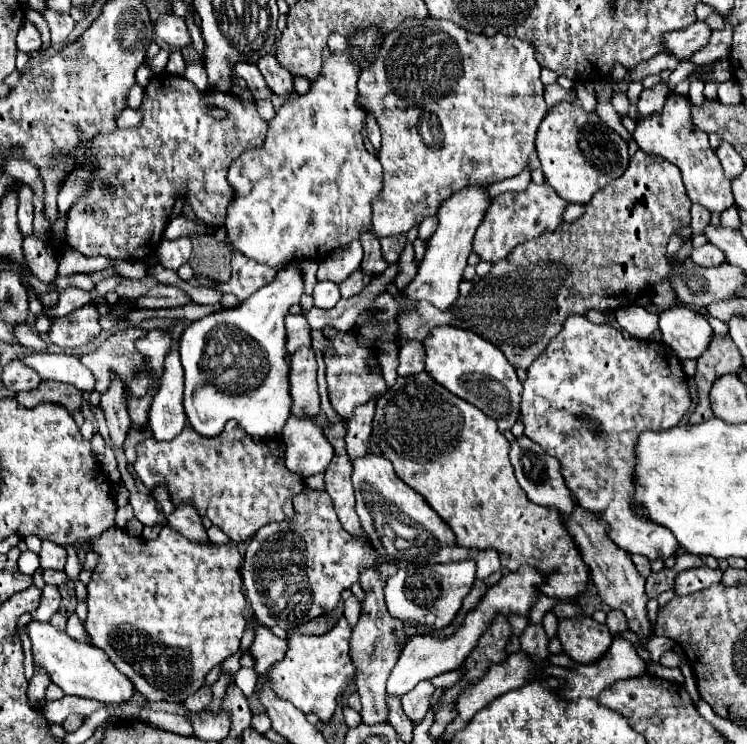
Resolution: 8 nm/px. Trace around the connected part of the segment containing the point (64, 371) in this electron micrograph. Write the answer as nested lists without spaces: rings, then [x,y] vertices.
[[[28,354],[22,358],[26,366],[34,368],[42,380],[56,380],[76,386],[80,392],[94,392],[94,376],[90,370],[76,358],[68,354],[40,354],[40,364],[32,364],[34,356]]]

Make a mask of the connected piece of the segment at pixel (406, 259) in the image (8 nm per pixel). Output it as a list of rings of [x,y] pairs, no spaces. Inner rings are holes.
[[[406,244],[402,256],[400,256],[400,272],[398,272],[398,278],[396,278],[396,286],[398,290],[406,290],[406,286],[410,284],[410,280],[414,280],[414,274],[416,274],[416,264],[412,260],[414,256],[414,250],[412,250],[412,244]]]

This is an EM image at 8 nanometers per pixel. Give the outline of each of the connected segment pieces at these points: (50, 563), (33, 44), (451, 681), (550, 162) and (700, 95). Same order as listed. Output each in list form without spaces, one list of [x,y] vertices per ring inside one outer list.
[[[42,542],[42,550],[40,550],[40,566],[46,570],[46,568],[52,568],[52,570],[64,570],[66,566],[66,548],[64,546],[58,546],[54,542]]]
[[[24,22],[22,30],[18,32],[16,44],[18,44],[20,52],[26,52],[26,54],[36,52],[40,48],[40,32],[36,30],[36,26],[30,22]]]
[[[459,669],[455,671],[446,672],[439,676],[436,676],[430,680],[434,684],[435,688],[444,687],[449,688],[459,682],[464,676],[464,670]]]
[[[558,104],[548,110],[536,134],[536,152],[546,182],[560,198],[572,204],[588,204],[608,182],[622,176],[628,166],[624,138],[600,120],[596,112],[584,112],[580,104]]]
[[[692,74],[688,82],[690,82],[690,92],[688,92],[688,96],[690,96],[690,100],[692,100],[696,106],[700,106],[702,100],[704,100],[704,82],[702,82],[696,74]]]

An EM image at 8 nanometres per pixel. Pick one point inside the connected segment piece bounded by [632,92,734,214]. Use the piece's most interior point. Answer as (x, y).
(672, 135)

